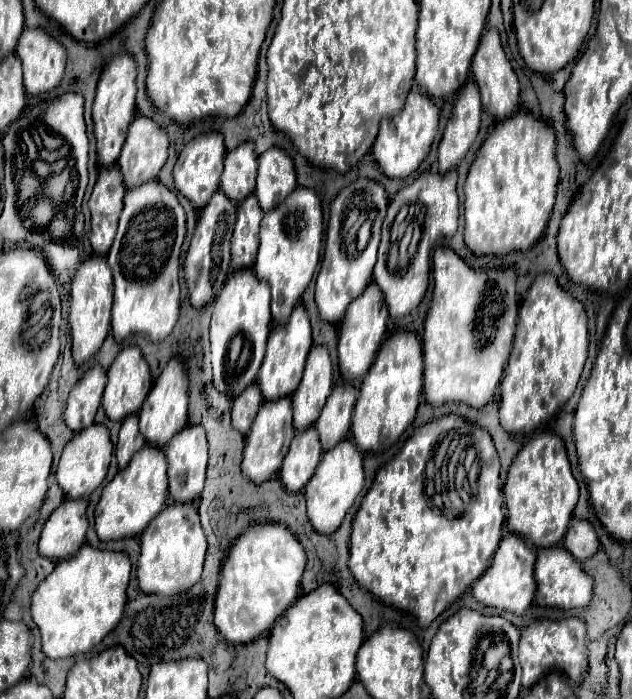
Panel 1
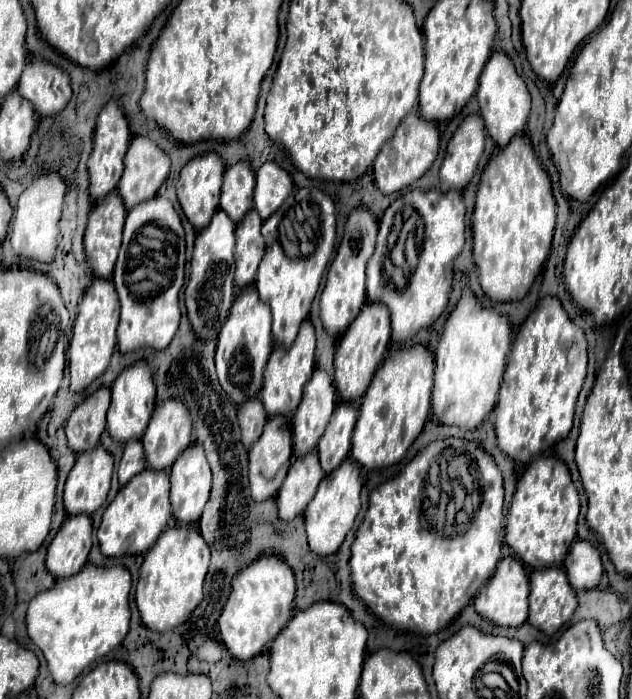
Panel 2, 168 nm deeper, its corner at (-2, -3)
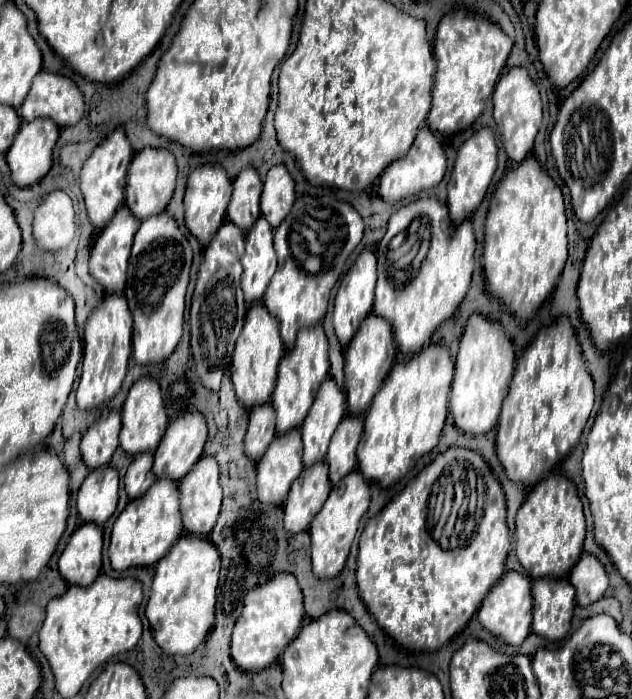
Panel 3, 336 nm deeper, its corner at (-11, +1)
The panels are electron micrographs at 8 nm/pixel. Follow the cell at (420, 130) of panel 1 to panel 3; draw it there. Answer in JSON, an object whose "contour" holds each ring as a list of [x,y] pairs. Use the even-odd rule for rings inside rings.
{"contour":[[[422,127],[416,135],[416,141],[414,141],[412,149],[404,157],[392,161],[390,167],[386,167],[384,173],[380,175],[378,195],[386,203],[396,203],[396,201],[408,199],[408,197],[412,197],[420,191],[436,187],[442,181],[444,173],[446,173],[446,153],[444,153],[440,141],[436,139],[436,135],[428,127]]]}

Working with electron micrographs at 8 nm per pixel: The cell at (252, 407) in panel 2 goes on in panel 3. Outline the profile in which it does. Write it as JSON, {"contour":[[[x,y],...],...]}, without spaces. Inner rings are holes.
{"contour":[[[272,403],[256,405],[250,411],[250,423],[244,437],[244,455],[252,461],[258,461],[268,445],[276,437],[276,411]]]}

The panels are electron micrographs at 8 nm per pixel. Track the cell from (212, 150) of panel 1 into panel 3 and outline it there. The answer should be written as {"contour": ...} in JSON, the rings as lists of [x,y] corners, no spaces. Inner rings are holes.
{"contour":[[[202,165],[190,173],[184,197],[184,221],[188,231],[200,241],[200,245],[206,247],[216,235],[216,231],[222,227],[230,195],[232,195],[232,181],[228,179],[226,171],[220,165]]]}

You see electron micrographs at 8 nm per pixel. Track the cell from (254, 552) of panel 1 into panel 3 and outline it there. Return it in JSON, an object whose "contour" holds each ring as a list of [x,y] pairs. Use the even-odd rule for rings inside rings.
{"contour":[[[290,573],[274,575],[272,581],[256,587],[248,599],[244,599],[244,611],[232,631],[232,659],[242,671],[260,671],[278,661],[288,643],[296,639],[304,623],[302,591],[296,577]]]}

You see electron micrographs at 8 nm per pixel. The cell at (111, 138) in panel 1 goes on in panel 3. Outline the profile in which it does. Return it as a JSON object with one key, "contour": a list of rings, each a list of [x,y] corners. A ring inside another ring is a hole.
{"contour":[[[114,131],[108,139],[104,139],[92,155],[84,161],[80,171],[80,193],[84,197],[88,221],[94,229],[102,229],[106,223],[110,223],[112,215],[118,211],[118,207],[124,205],[124,187],[126,187],[126,171],[132,161],[134,153],[130,147],[130,141],[126,139],[124,131]]]}

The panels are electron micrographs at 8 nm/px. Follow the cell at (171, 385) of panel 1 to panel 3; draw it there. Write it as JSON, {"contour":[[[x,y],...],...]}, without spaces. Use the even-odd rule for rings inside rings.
{"contour":[[[198,411],[186,413],[184,417],[170,423],[160,447],[154,453],[152,473],[158,479],[166,477],[172,481],[182,481],[202,457],[206,435],[206,419]]]}

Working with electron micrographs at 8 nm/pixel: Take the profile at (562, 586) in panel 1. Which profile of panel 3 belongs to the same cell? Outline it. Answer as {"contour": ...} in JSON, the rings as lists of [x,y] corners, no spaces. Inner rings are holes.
{"contour":[[[536,579],[532,583],[532,599],[532,633],[550,641],[564,639],[576,605],[568,579]]]}

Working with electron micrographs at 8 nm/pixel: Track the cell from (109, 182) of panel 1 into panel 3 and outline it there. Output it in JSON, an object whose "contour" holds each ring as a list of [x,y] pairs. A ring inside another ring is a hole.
{"contour":[[[120,207],[112,221],[100,231],[92,253],[90,253],[90,275],[104,287],[106,293],[122,293],[126,285],[126,271],[128,271],[128,257],[130,257],[130,247],[134,241],[134,235],[138,231],[140,221],[130,215],[128,207]]]}

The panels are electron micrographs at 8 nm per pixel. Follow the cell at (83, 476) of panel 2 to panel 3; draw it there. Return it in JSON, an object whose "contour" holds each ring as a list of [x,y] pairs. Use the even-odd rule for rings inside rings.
{"contour":[[[114,467],[92,471],[78,491],[78,513],[84,523],[104,525],[118,507],[118,473]]]}

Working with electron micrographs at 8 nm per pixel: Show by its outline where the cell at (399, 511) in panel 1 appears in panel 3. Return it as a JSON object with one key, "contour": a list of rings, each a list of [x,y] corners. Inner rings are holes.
{"contour":[[[452,447],[452,449],[448,449],[446,453],[438,455],[428,467],[424,467],[424,469],[416,475],[416,479],[412,479],[412,481],[406,485],[406,489],[404,489],[398,497],[394,497],[394,501],[390,501],[376,517],[372,517],[372,519],[366,523],[364,533],[362,533],[362,537],[360,537],[360,545],[358,545],[358,569],[356,569],[356,581],[358,581],[360,597],[362,597],[362,601],[366,603],[370,615],[374,617],[374,621],[394,639],[397,646],[403,649],[410,649],[410,651],[438,651],[446,641],[450,641],[458,631],[462,631],[462,629],[466,627],[466,623],[468,623],[468,621],[472,619],[472,615],[478,611],[482,599],[490,593],[490,589],[500,581],[500,577],[502,577],[504,571],[506,571],[506,555],[508,555],[508,551],[510,551],[510,529],[508,529],[508,525],[506,525],[506,497],[504,497],[502,487],[500,487],[500,483],[498,483],[498,479],[496,479],[496,475],[494,475],[492,471],[490,471],[490,497],[488,497],[488,501],[484,503],[484,515],[482,515],[482,519],[480,519],[480,523],[478,523],[478,529],[476,529],[474,537],[466,543],[466,547],[458,547],[458,549],[452,549],[452,551],[444,551],[444,549],[430,537],[430,533],[428,533],[428,529],[426,529],[428,499],[430,499],[432,487],[434,487],[434,483],[444,475],[444,471],[446,471],[454,461],[460,461],[460,459],[464,457],[464,453],[470,453],[470,451],[464,451],[464,449],[460,449],[460,447]]]}

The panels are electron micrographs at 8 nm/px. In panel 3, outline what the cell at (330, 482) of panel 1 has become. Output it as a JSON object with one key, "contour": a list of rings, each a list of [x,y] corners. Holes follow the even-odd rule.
{"contour":[[[352,471],[350,475],[340,479],[336,487],[332,487],[328,501],[324,503],[322,511],[314,517],[310,525],[312,569],[316,577],[330,579],[330,577],[336,577],[344,569],[348,553],[350,553],[350,545],[356,537],[360,519],[368,511],[368,505],[370,505],[370,485],[358,471]]]}

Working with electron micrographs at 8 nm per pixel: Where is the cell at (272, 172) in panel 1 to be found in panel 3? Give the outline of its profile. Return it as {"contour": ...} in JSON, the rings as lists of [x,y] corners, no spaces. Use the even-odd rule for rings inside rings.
{"contour":[[[284,165],[272,167],[266,175],[262,201],[260,201],[260,211],[264,219],[270,223],[270,227],[278,227],[284,221],[294,201],[296,201],[294,179],[290,177]]]}

